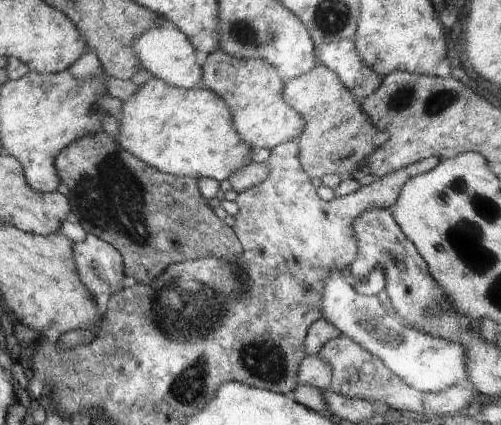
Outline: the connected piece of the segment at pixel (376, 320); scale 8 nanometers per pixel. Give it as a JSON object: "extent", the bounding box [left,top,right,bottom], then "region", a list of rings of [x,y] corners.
{"extent":[321,269,467,393],"region":[[[336,269],[331,271],[325,279],[323,291],[321,292],[321,318],[332,324],[340,335],[352,340],[366,353],[378,358],[391,373],[396,374],[407,386],[424,393],[440,393],[449,387],[454,387],[457,382],[467,383],[467,355],[465,349],[457,343],[445,340],[441,337],[432,337],[423,331],[411,329],[407,331],[400,322],[398,316],[391,312],[388,314],[386,307],[380,304],[377,296],[365,296],[358,294],[354,284],[350,284],[342,277],[341,272]]]}

